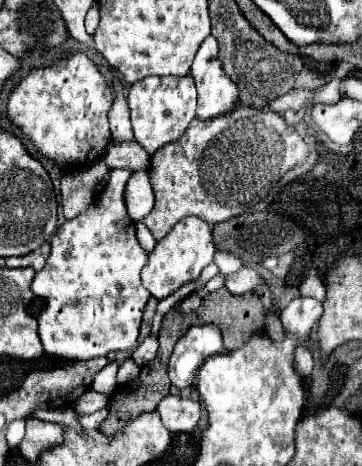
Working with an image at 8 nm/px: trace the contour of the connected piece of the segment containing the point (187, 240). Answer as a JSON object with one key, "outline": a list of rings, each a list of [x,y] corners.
{"outline":[[[196,217],[180,219],[172,231],[156,243],[150,251],[150,259],[142,269],[142,285],[156,297],[158,301],[174,295],[180,287],[198,281],[202,269],[214,261],[214,243],[212,243],[212,227]]]}

